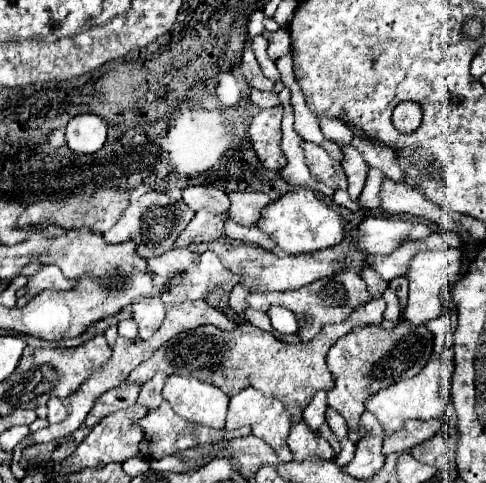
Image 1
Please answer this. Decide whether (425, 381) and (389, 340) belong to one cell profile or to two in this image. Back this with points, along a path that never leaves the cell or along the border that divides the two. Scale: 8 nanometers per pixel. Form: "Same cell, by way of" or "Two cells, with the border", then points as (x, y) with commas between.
Two cells, with the border (365, 411), (365, 403), (370, 396), (373, 396), (381, 389), (392, 386), (397, 381), (416, 376), (434, 358)

